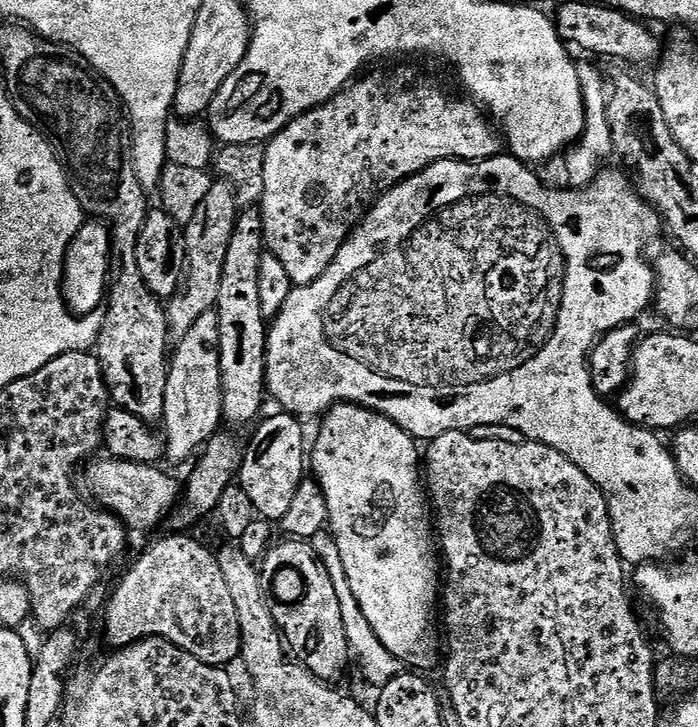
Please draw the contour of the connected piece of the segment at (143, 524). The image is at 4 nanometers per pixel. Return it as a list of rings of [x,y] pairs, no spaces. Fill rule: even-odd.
[[[115,458],[100,459],[93,459],[83,469],[84,480],[92,491],[91,499],[113,516],[119,516],[124,521],[125,529],[133,533],[146,532],[150,528],[158,527],[163,522],[164,515],[175,506],[176,500],[178,504],[181,499],[181,485],[176,485],[175,478],[167,476],[162,470],[163,467]]]

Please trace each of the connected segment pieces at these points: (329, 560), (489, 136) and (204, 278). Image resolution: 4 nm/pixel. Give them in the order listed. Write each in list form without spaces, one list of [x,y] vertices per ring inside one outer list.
[[[323,530],[311,536],[310,543],[314,554],[326,566],[326,574],[330,574],[330,582],[334,582],[334,591],[338,593],[338,610],[342,610],[342,626],[346,630],[346,642],[348,643],[349,653],[360,663],[360,670],[365,678],[373,686],[379,686],[390,682],[390,678],[400,675],[402,665],[386,646],[370,630],[370,622],[366,622],[366,614],[362,614],[362,606],[358,606],[358,598],[354,598],[354,590],[350,590],[350,578],[346,578],[346,566],[342,566],[342,554],[338,554],[338,542],[332,536],[331,531]]]
[[[388,68],[385,72],[371,72],[353,80],[347,88],[343,88],[337,96],[330,98],[325,104],[319,104],[317,108],[312,108],[298,118],[294,118],[277,136],[267,141],[265,192],[258,203],[260,217],[264,223],[264,246],[271,256],[278,258],[278,262],[282,262],[282,266],[286,266],[286,274],[290,274],[293,285],[312,284],[318,278],[322,278],[322,274],[326,274],[330,262],[334,262],[338,250],[342,250],[342,246],[348,241],[352,229],[363,220],[366,209],[375,204],[395,184],[401,184],[403,180],[408,180],[414,174],[427,168],[429,164],[439,160],[489,160],[491,156],[501,155],[502,140],[497,129],[490,123],[489,117],[471,99],[451,100],[438,85],[416,76],[416,72],[412,68]]]
[[[220,178],[210,186],[209,193],[202,198],[193,217],[183,225],[182,283],[166,304],[168,335],[173,341],[184,338],[202,314],[215,309],[218,290],[222,290],[222,266],[226,266],[226,250],[230,250],[237,215],[235,190],[227,180]]]

